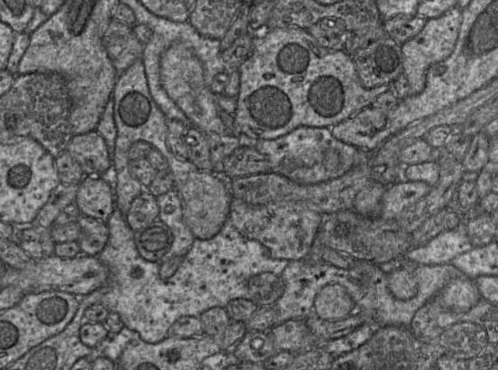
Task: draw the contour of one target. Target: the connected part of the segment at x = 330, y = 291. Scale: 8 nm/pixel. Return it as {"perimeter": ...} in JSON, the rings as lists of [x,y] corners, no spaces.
{"perimeter":[[[339,284],[324,286],[314,300],[314,314],[324,320],[341,320],[355,311],[355,302]]]}

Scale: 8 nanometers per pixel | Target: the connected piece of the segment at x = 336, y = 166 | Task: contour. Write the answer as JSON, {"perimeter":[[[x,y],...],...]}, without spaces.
{"perimeter":[[[309,126],[298,127],[274,140],[258,140],[253,147],[267,157],[271,173],[285,176],[301,185],[340,178],[355,167],[365,153],[354,145],[336,139],[330,128]]]}

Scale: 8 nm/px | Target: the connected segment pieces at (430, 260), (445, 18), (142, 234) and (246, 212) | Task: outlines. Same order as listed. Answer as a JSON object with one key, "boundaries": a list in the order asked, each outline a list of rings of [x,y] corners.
{"boundaries":[[[[460,225],[455,230],[439,233],[425,245],[412,247],[404,258],[423,265],[444,265],[473,248],[466,225]]],[[[455,6],[437,18],[426,21],[423,29],[413,38],[402,44],[403,73],[405,74],[412,93],[422,92],[426,85],[426,73],[433,64],[446,60],[453,52],[462,21],[462,10]]],[[[155,220],[135,231],[134,240],[141,257],[147,261],[158,261],[170,249],[173,235],[165,223]]],[[[233,197],[229,210],[229,221],[241,234],[268,248],[272,258],[287,260],[306,258],[322,223],[322,217],[321,209],[305,200],[280,200],[265,205],[250,205]]]]}

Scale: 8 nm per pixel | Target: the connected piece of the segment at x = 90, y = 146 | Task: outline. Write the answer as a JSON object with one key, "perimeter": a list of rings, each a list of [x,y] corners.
{"perimeter":[[[99,132],[75,135],[66,151],[80,164],[85,176],[100,176],[111,165],[107,143]]]}

